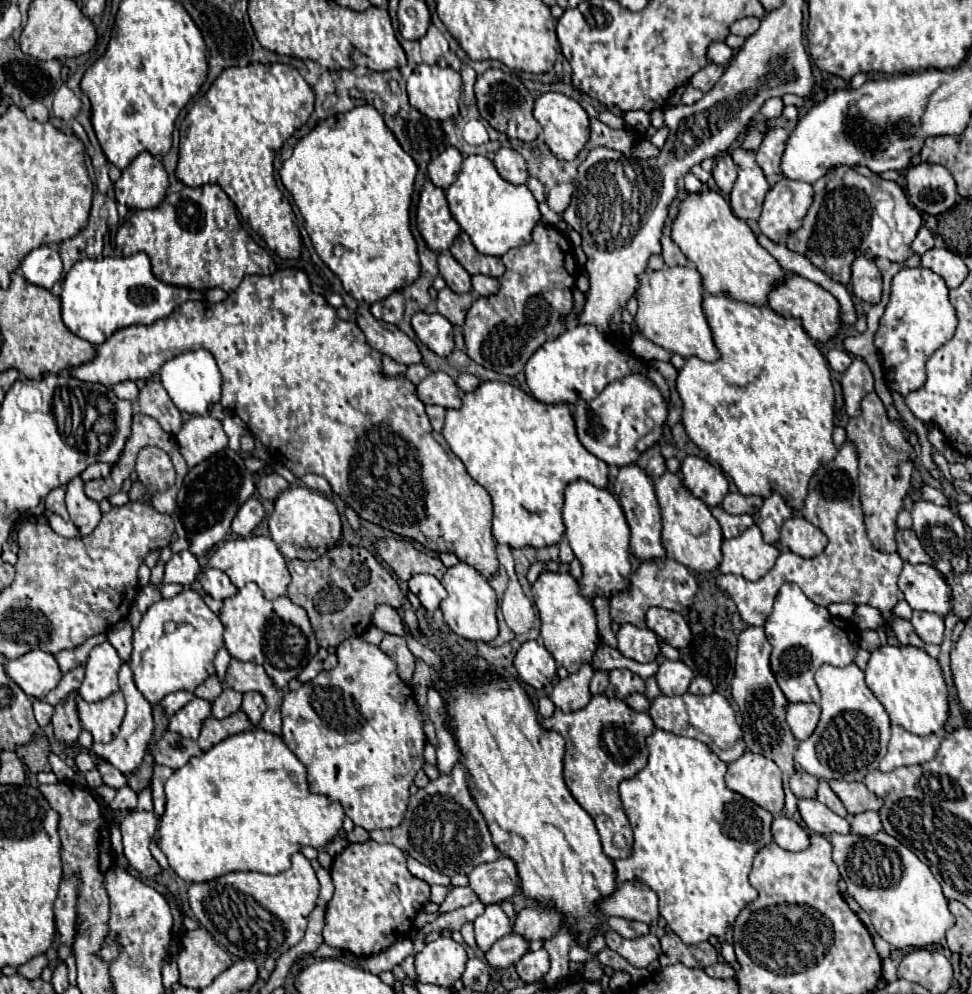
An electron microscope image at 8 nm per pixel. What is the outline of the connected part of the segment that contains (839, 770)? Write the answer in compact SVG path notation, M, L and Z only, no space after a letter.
M826 663L818 669L816 683L822 691L822 715L814 733L806 741L798 743L794 759L818 779L864 781L870 771L878 769L880 759L886 755L890 717L866 685L864 671L856 663L846 667L834 667Z

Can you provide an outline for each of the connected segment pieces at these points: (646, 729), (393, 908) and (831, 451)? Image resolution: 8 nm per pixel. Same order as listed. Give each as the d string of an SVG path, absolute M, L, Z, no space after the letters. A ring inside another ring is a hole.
M596 695L590 703L574 713L554 711L552 717L542 719L540 725L548 731L556 731L566 741L564 755L564 779L574 799L584 805L588 815L594 819L600 833L604 853L614 859L626 859L632 855L632 827L622 809L618 783L632 779L648 763L646 737L654 731L654 721L648 713L638 713L630 709L622 699L608 699L606 695Z
M372 839L364 843L352 843L340 855L336 855L330 867L330 877L334 883L334 897L326 905L326 919L322 933L324 943L334 949L350 951L358 957L378 955L390 945L410 937L414 917L430 901L430 885L408 871L404 853L396 845L380 845Z
M706 293L704 313L722 357L716 363L704 363L696 357L686 359L676 379L684 403L684 429L688 437L732 477L742 495L770 497L776 491L794 511L800 511L812 475L838 453L832 443L834 387L830 366L824 363L820 349L806 335L798 319L786 319L770 307L756 307Z

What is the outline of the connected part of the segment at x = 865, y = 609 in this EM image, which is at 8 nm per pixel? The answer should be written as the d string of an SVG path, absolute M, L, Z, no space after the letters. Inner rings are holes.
M858 605L856 613L852 615L852 623L856 625L856 629L878 629L884 627L884 617L876 607Z

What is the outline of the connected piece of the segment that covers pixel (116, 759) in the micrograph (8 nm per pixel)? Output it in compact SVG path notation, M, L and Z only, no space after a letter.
M128 663L122 665L120 669L120 689L124 693L124 697L128 699L128 709L126 709L126 717L124 723L120 727L120 733L110 741L110 743L94 743L92 745L92 753L94 755L102 755L106 761L110 761L114 767L118 767L124 775L130 775L138 769L138 765L142 763L142 757L148 749L148 743L152 739L152 731L154 731L154 721L152 721L152 705L146 701L146 697L136 689L134 679L132 679L132 671L128 667Z

